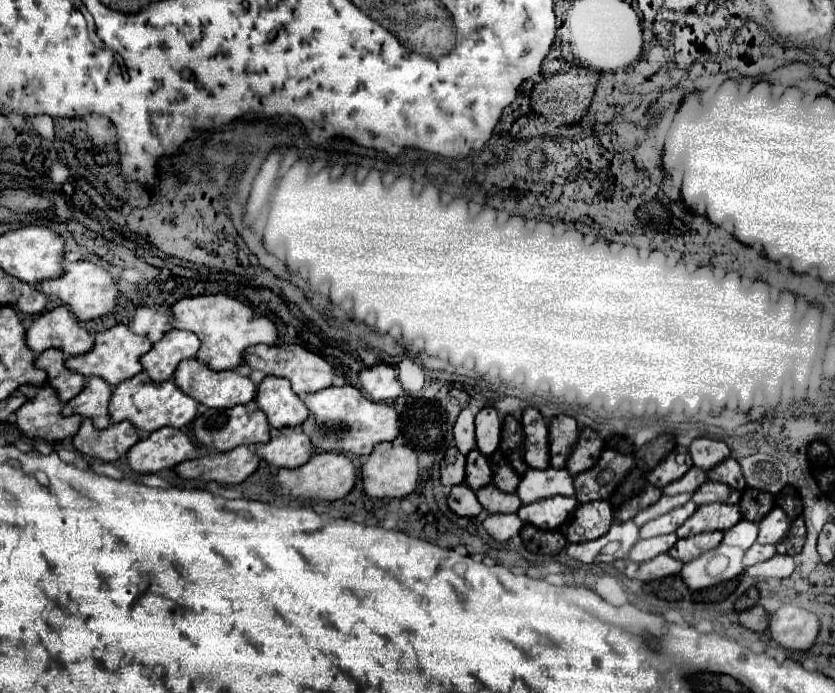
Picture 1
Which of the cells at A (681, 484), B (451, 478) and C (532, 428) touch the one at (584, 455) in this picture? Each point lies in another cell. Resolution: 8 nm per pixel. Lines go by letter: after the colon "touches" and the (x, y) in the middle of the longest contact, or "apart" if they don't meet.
A: apart
B: apart
C: apart

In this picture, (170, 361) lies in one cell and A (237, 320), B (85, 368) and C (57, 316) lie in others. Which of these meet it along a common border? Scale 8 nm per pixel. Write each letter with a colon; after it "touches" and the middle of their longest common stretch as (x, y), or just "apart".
A: touches (191, 333)
B: touches (142, 355)
C: apart

